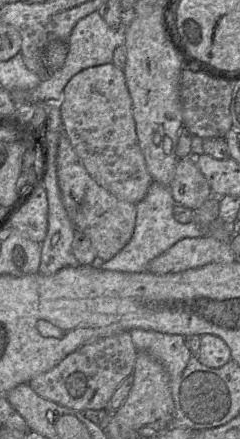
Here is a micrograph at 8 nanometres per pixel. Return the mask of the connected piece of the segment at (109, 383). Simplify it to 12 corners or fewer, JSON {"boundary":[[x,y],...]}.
{"boundary":[[123,331],[81,346],[28,384],[79,412],[105,410],[133,373]]}

